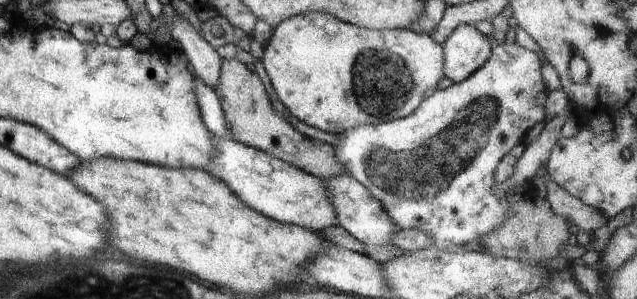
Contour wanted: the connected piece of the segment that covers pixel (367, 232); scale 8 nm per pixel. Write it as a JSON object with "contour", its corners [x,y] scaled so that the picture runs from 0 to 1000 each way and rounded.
{"contour":[[[534,585],[509,602],[526,696],[531,756],[542,763],[568,816],[584,823],[590,836],[614,816],[617,786],[626,779],[631,763],[623,759],[623,749],[611,732],[611,716],[604,706],[603,686],[593,666],[587,666],[586,649],[570,615],[565,615],[549,585]]]}

